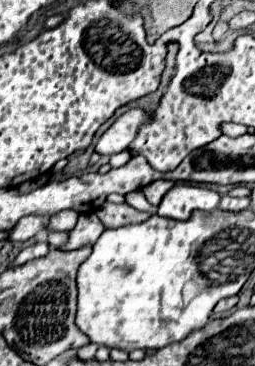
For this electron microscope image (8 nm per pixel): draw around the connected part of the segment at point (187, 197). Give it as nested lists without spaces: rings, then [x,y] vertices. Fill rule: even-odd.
[[[177,183],[161,201],[157,215],[169,219],[189,219],[193,211],[213,211],[219,205],[219,195],[207,187]]]

